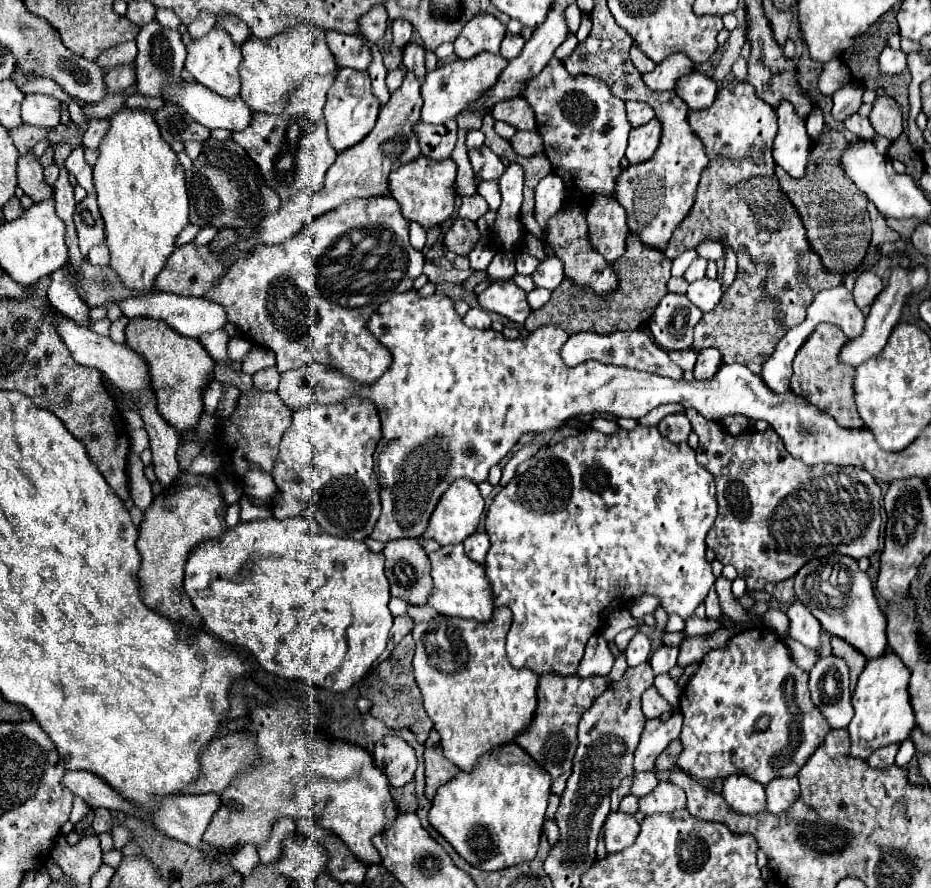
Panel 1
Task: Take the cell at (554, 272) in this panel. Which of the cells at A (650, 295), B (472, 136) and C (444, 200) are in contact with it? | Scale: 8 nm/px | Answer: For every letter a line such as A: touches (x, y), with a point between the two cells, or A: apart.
A: touches (559, 285)
B: apart
C: apart

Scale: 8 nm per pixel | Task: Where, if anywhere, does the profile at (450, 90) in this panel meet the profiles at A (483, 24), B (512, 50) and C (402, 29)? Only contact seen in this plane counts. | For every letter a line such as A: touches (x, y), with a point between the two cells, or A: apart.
A: touches (477, 55)
B: touches (503, 56)
C: apart

